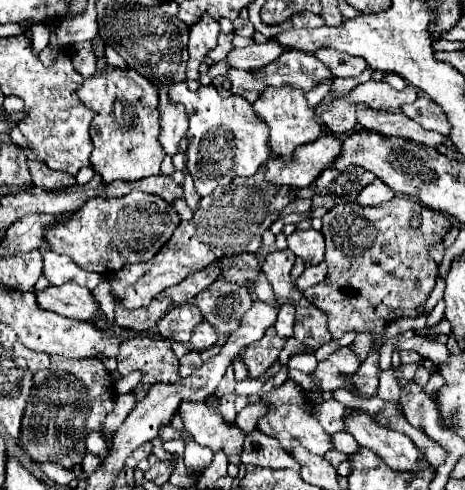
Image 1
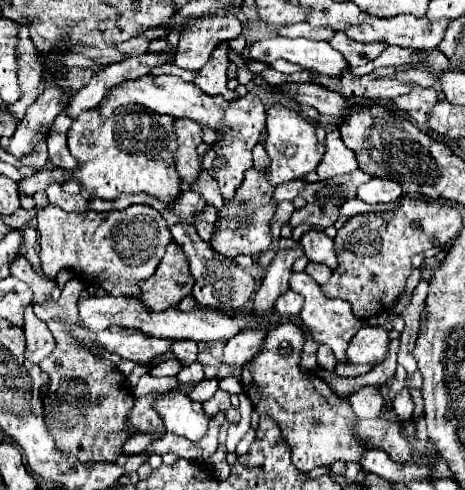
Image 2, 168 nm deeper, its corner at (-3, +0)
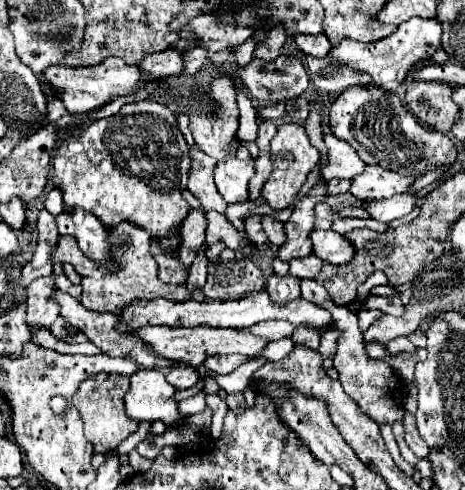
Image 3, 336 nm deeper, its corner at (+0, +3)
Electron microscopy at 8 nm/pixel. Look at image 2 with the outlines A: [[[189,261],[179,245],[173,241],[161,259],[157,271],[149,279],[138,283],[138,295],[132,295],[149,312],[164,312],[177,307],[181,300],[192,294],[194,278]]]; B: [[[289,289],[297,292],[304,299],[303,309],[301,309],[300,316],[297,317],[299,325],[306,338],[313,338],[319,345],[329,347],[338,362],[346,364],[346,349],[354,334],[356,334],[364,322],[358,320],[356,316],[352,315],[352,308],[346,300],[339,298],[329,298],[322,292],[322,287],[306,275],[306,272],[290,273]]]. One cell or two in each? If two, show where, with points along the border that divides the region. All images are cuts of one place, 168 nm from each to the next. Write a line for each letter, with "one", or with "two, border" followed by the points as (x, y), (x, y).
A: one
B: one

